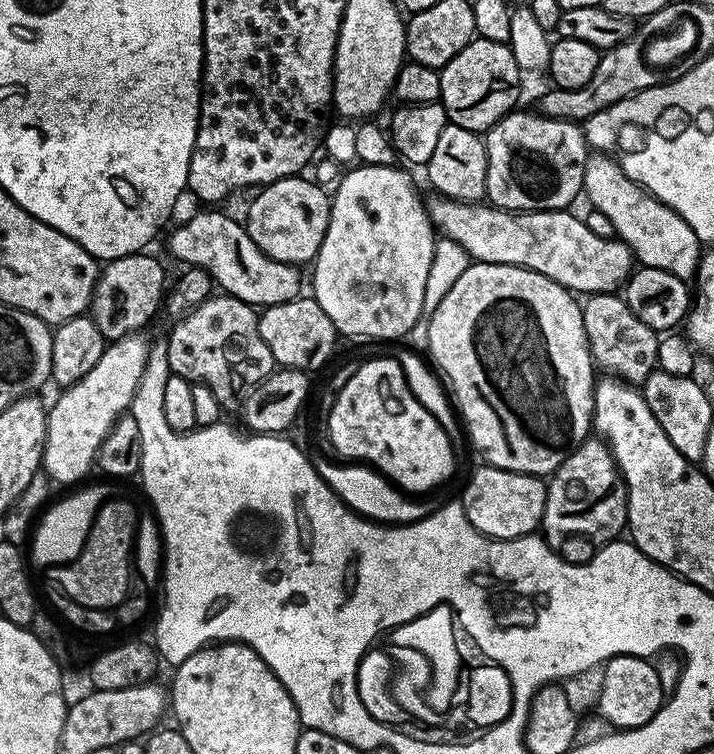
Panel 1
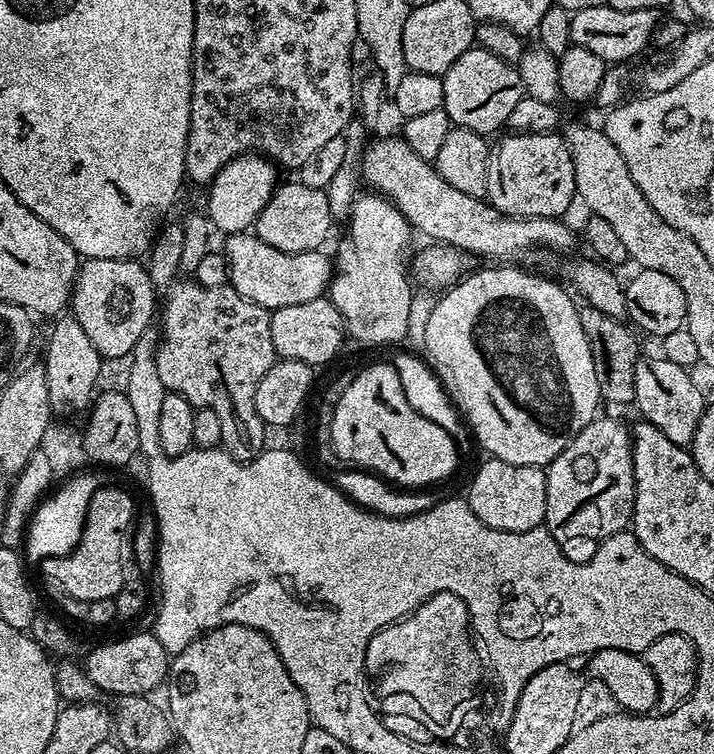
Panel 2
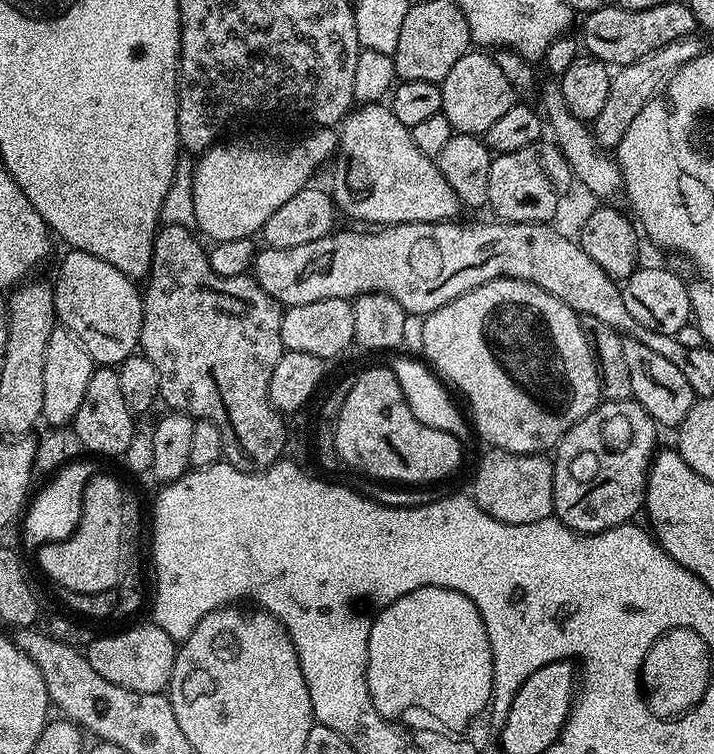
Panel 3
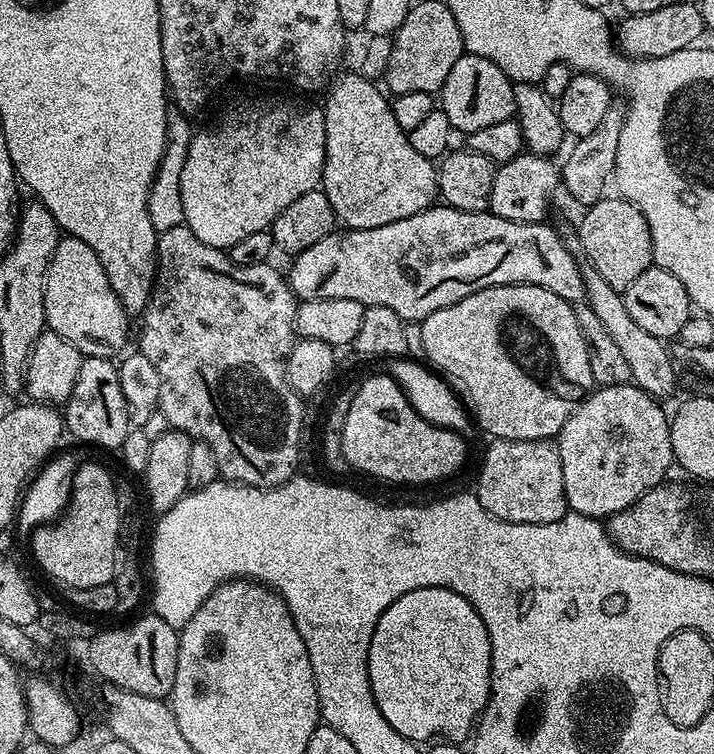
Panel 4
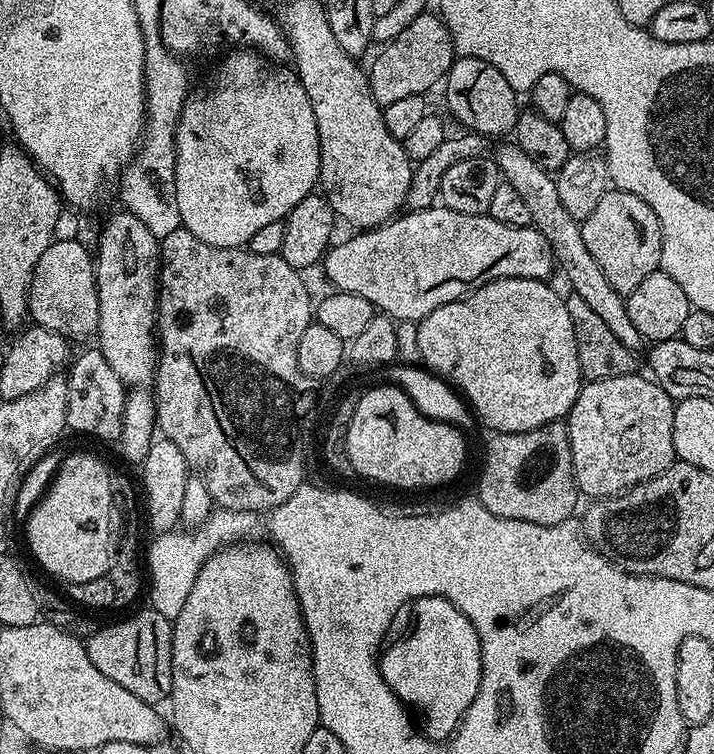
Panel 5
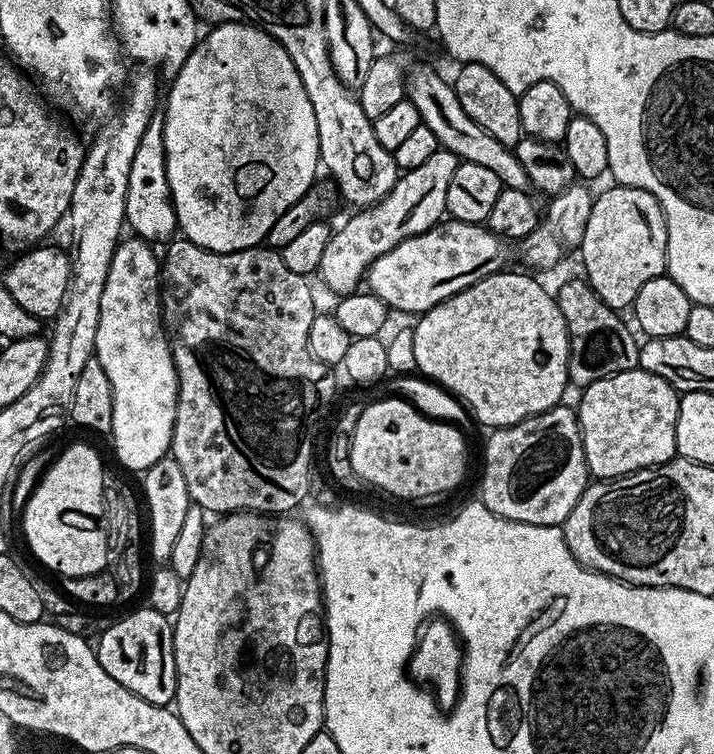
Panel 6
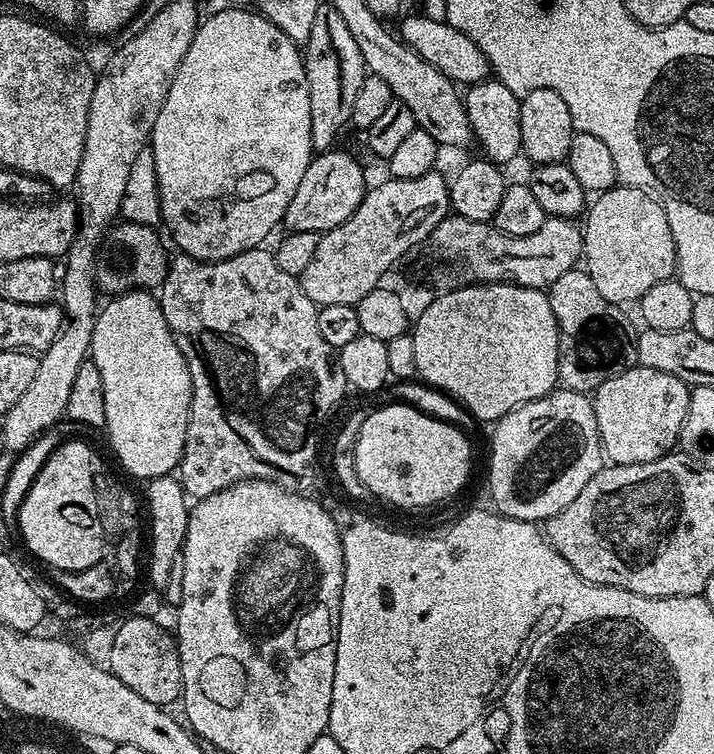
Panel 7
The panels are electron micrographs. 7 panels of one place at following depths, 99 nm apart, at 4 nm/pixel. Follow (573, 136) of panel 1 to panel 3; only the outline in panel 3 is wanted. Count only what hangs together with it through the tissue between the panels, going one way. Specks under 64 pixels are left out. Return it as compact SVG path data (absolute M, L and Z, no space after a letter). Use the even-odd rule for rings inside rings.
M541 142L522 146L522 150L513 152L501 152L495 157L490 166L490 190L488 191L489 209L497 212L501 221L510 224L542 224L555 221L556 211L568 192L568 187L574 184L572 167L566 162L566 158L560 153L560 149L552 142Z

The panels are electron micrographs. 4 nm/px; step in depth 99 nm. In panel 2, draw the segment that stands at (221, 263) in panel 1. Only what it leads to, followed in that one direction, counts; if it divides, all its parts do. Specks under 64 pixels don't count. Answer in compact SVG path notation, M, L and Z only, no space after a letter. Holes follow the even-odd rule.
M248 232L229 235L225 240L228 241L225 244L223 241L222 252L228 258L228 278L231 287L236 288L238 294L242 294L242 298L246 298L258 306L269 310L275 310L282 306L298 306L298 302L310 302L314 298L324 296L329 291L334 264L329 257L327 260L323 256L325 254L323 251L283 252L274 250L274 246L266 246L266 242L262 242L255 234Z

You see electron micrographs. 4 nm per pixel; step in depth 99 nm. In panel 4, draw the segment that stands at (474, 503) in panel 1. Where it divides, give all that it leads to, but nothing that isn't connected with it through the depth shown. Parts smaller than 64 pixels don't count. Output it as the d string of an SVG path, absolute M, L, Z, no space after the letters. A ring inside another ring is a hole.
M497 440L484 452L484 461L480 464L480 477L476 480L474 494L482 506L494 518L519 524L541 524L558 522L570 511L566 502L566 490L562 482L562 458L560 449L552 440Z

